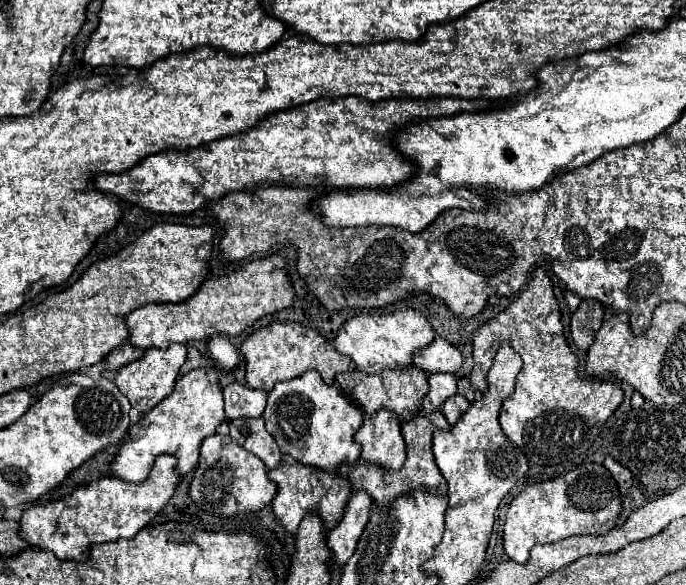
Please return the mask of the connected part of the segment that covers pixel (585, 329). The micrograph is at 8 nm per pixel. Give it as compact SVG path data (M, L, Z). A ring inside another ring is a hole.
M583 299L579 307L571 315L571 337L577 345L577 349L587 351L595 339L595 333L599 331L605 317L605 307L599 301L587 301Z

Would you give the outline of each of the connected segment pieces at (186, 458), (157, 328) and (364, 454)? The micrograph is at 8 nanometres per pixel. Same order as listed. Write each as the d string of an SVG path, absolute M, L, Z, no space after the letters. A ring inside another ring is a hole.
M199 367L177 379L175 391L165 397L155 409L143 415L137 423L131 425L125 445L121 445L115 461L111 463L111 473L125 481L145 481L153 469L157 455L169 453L177 457L177 471L187 475L197 467L199 449L205 437L213 435L217 427L225 421L223 397L219 387L219 371L215 367Z
M273 253L263 259L255 259L235 269L229 275L209 277L199 291L187 299L187 303L163 303L145 305L139 311L127 315L131 345L149 349L167 349L171 343L187 345L189 341L207 339L213 335L239 335L251 327L259 317L291 307L295 289L287 271L287 257Z
M381 407L379 413L365 417L355 441L361 443L361 459L399 471L405 461L405 441L393 411Z

